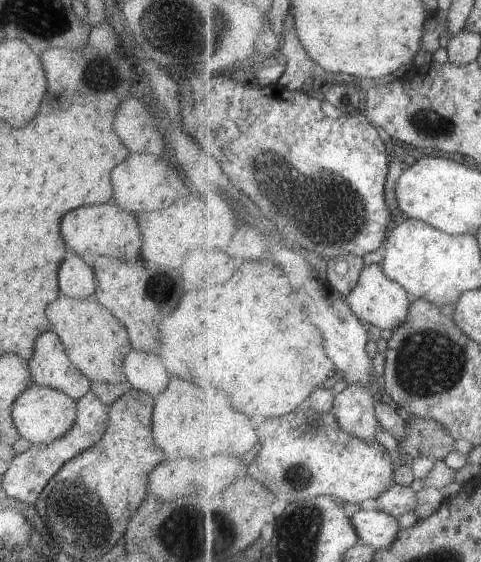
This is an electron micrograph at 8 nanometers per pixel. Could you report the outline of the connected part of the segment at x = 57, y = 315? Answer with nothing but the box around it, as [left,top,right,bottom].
[45,295,132,383]

